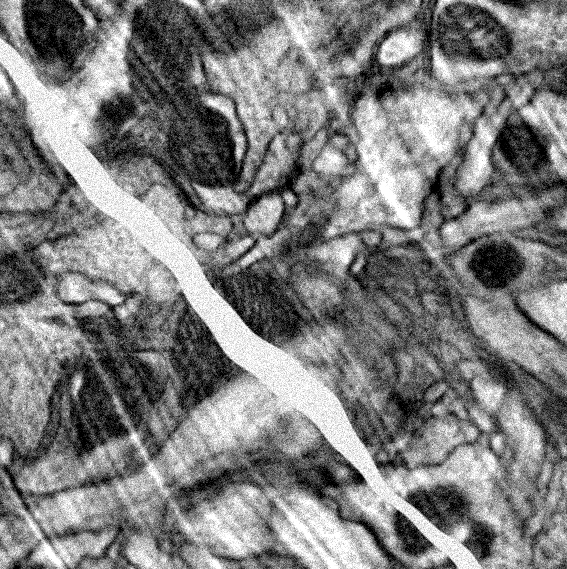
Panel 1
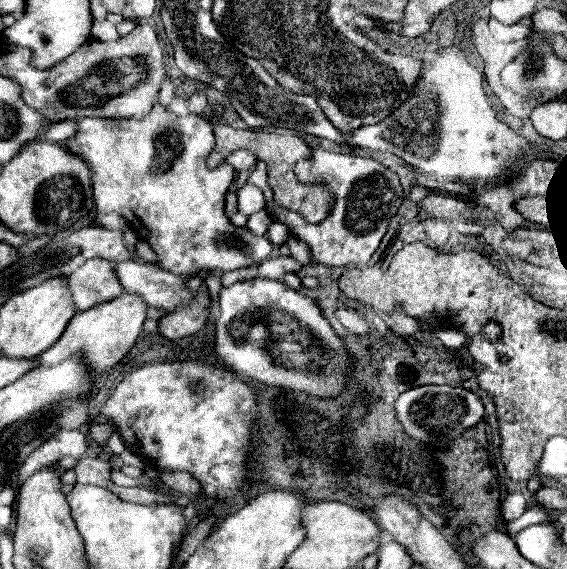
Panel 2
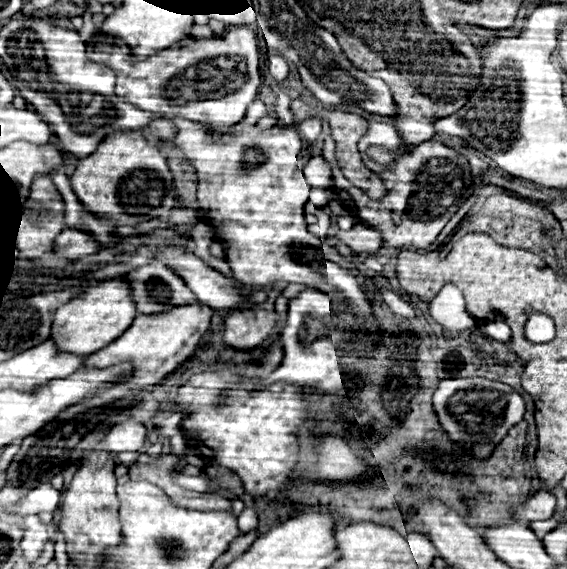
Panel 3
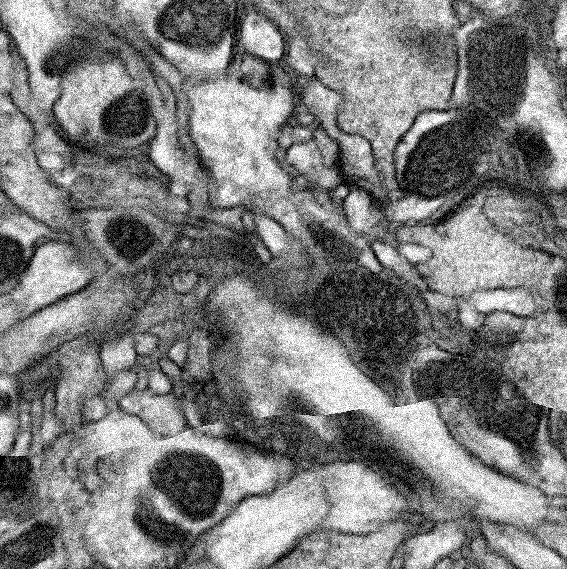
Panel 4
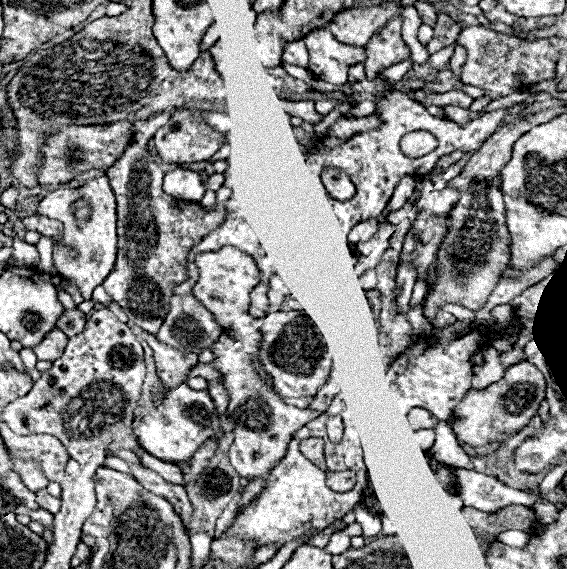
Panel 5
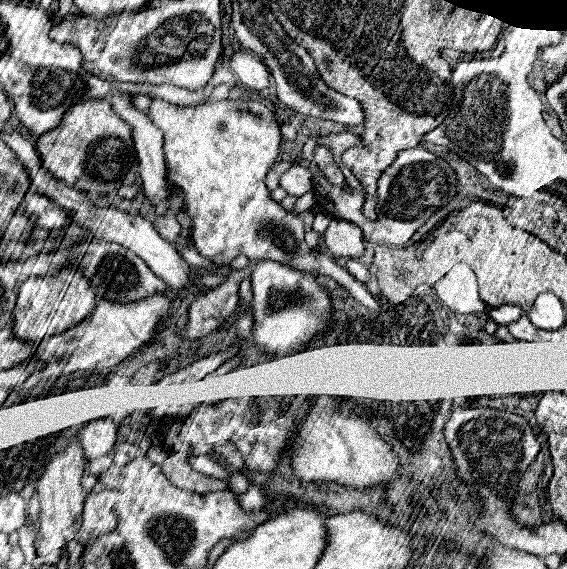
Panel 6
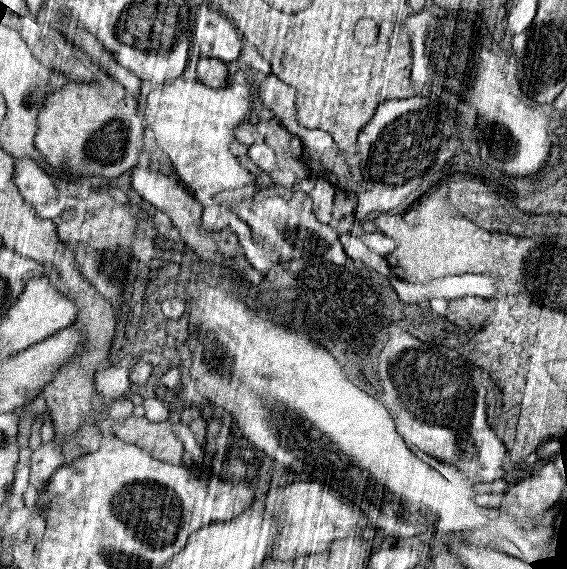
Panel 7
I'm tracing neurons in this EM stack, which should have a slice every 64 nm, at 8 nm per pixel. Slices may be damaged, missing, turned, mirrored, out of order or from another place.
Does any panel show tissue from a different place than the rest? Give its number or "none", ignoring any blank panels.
5

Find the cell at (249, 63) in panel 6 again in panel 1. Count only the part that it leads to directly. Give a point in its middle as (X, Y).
(398, 47)

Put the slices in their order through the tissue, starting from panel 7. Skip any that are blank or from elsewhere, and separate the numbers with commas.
7, 4, 1, 6, 3, 2

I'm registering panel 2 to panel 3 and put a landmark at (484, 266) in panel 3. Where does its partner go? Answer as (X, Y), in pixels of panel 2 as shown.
(426, 273)

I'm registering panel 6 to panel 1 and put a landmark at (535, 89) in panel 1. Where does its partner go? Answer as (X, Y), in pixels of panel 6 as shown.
(108, 97)

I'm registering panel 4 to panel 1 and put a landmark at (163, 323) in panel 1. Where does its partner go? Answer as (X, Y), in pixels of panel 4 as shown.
(432, 322)

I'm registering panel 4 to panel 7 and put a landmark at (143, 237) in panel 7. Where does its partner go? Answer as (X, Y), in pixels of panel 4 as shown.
(157, 209)

